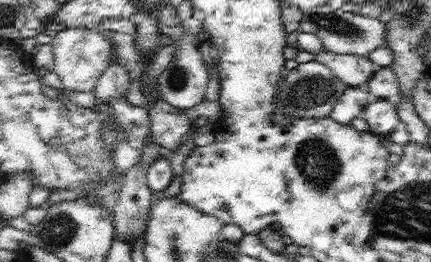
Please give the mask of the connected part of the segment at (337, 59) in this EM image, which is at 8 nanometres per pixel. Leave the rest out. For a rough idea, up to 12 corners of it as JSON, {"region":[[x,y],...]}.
{"region":[[326,48],[316,60],[350,87],[367,87],[379,69],[370,57]]}

